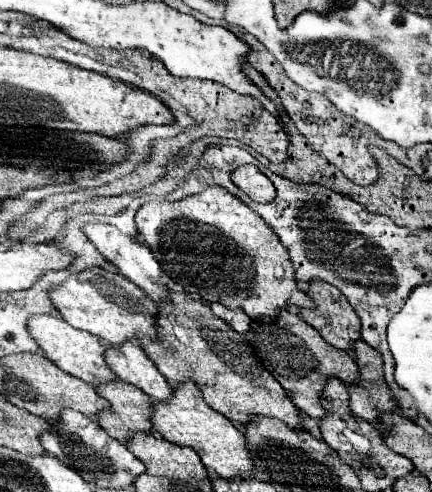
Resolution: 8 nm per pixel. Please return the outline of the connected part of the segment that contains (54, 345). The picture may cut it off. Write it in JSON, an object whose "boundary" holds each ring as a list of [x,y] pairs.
{"boundary":[[[49,314],[31,318],[29,320],[29,332],[37,340],[37,344],[43,348],[45,356],[51,362],[55,362],[63,372],[77,376],[79,380],[85,380],[91,386],[101,386],[101,384],[117,380],[115,372],[105,362],[107,346],[97,336],[91,336],[89,332],[77,330],[77,328],[69,326],[65,320],[61,320],[57,316],[49,316]]]}

